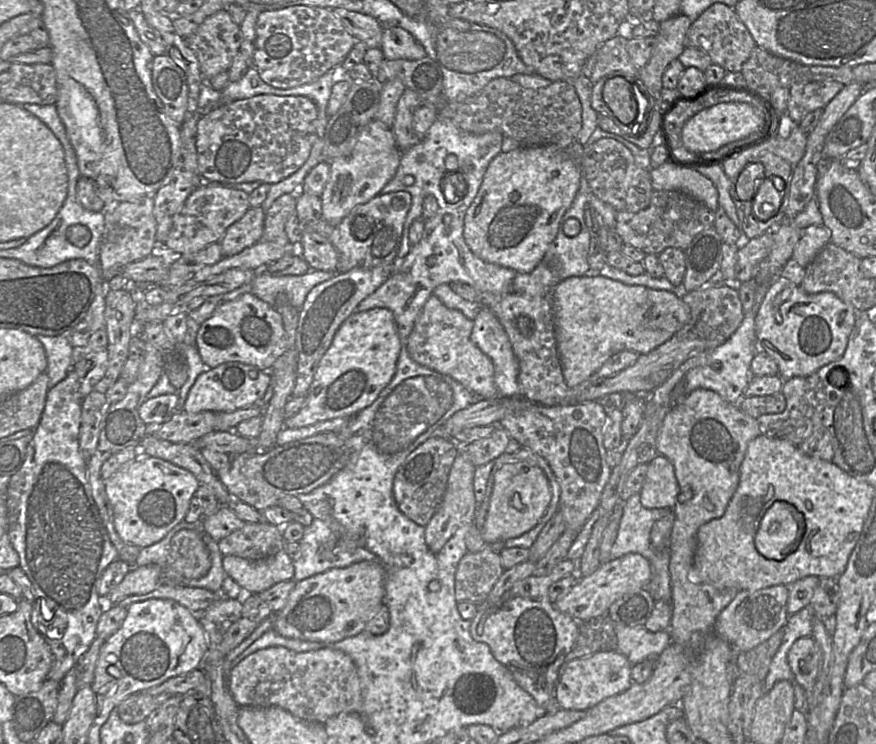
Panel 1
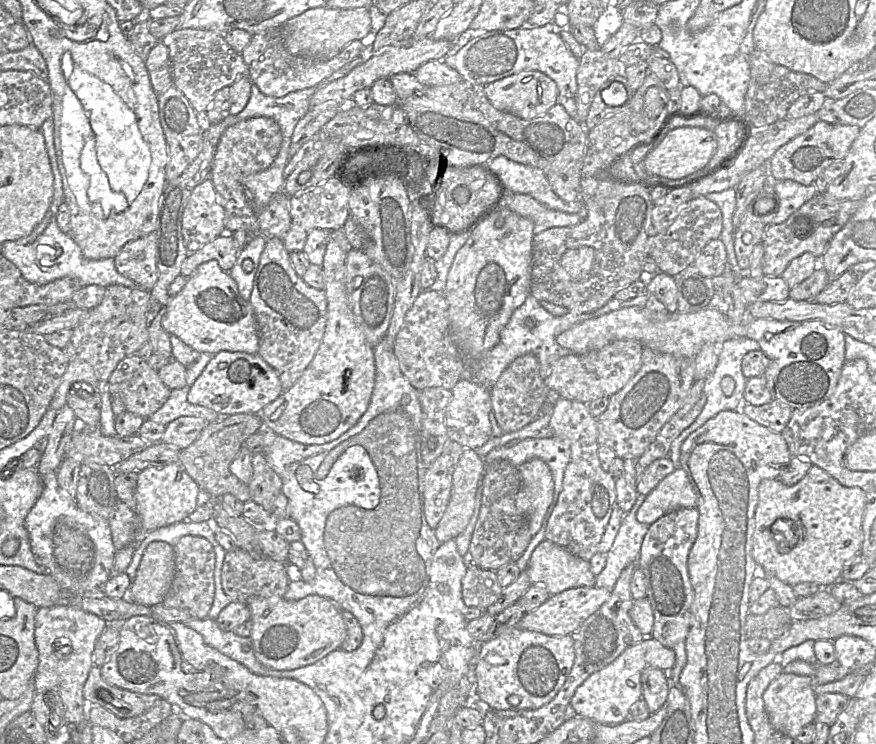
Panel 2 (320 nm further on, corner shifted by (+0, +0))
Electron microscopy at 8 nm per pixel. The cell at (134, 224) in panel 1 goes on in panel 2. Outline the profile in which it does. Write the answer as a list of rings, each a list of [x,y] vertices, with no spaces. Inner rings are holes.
[[[155,231],[130,241],[114,257],[117,271],[150,291],[158,280]]]

